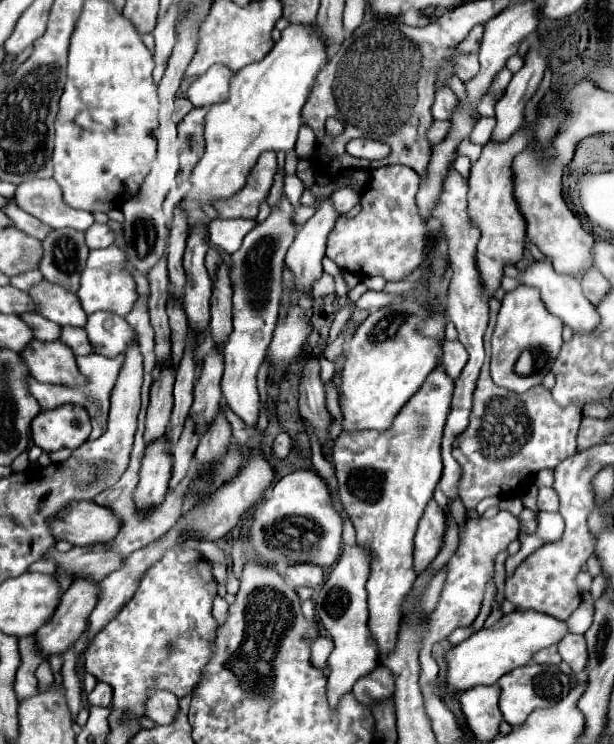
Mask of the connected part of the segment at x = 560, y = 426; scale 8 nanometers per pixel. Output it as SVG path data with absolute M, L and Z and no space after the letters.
M497 299L489 301L489 327L485 333L485 365L481 369L481 375L477 379L477 387L473 393L473 409L471 409L471 423L467 427L467 431L463 435L457 437L457 447L453 447L453 457L459 461L459 465L463 467L463 479L459 485L459 495L461 501L465 505L465 509L475 511L477 503L483 497L489 495L513 495L513 493L521 493L527 489L527 485L533 481L533 477L541 471L541 469L555 469L555 465L559 465L559 461L565 461L567 457L577 453L577 431L579 431L579 423L581 423L581 411L577 407L567 407L561 409L553 397L551 391L547 391L545 387L533 387L527 393L519 395L519 393L511 393L503 387L497 387L491 381L489 375L489 355L491 355L491 333L495 327L495 319L497 319L497 311L499 311L501 303Z

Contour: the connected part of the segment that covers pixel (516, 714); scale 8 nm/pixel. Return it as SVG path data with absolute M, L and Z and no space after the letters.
M529 663L525 667L517 667L511 673L503 675L499 679L499 685L503 689L501 699L499 699L499 707L503 713L503 719L509 725L523 725L523 721L529 717L529 713L537 707L551 707L557 701L561 701L569 689L569 677L565 673L561 673L561 669L557 665L539 665L539 663Z

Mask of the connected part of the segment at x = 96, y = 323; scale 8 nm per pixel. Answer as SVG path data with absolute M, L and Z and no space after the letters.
M105 311L91 313L83 329L87 331L93 351L105 357L117 357L125 353L125 349L135 337L135 331L123 317Z

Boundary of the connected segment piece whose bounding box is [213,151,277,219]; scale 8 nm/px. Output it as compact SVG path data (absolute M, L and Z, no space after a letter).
M273 151L263 153L247 179L247 185L237 195L217 201L213 205L219 211L219 217L223 217L223 219L233 219L233 217L255 219L259 213L261 201L267 199L267 195L269 195L275 171L277 171L275 153Z

